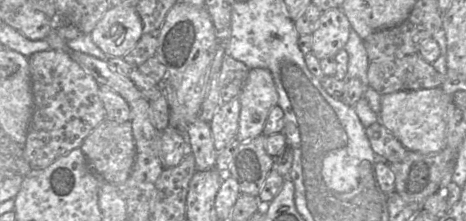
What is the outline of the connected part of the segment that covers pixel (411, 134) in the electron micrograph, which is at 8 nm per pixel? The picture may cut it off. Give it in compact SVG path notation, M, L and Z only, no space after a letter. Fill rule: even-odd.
M441 86L411 91L397 91L381 97L380 122L407 150L424 154L440 152L446 141L447 97Z

